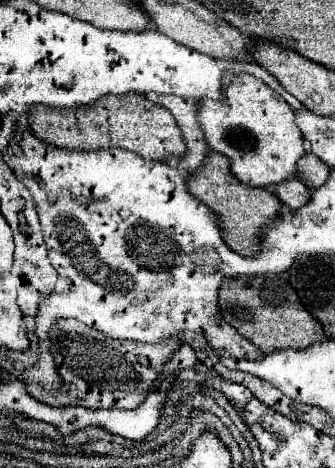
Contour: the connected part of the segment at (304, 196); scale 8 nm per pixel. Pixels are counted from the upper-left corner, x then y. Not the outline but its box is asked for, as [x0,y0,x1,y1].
[275,179,311,209]

